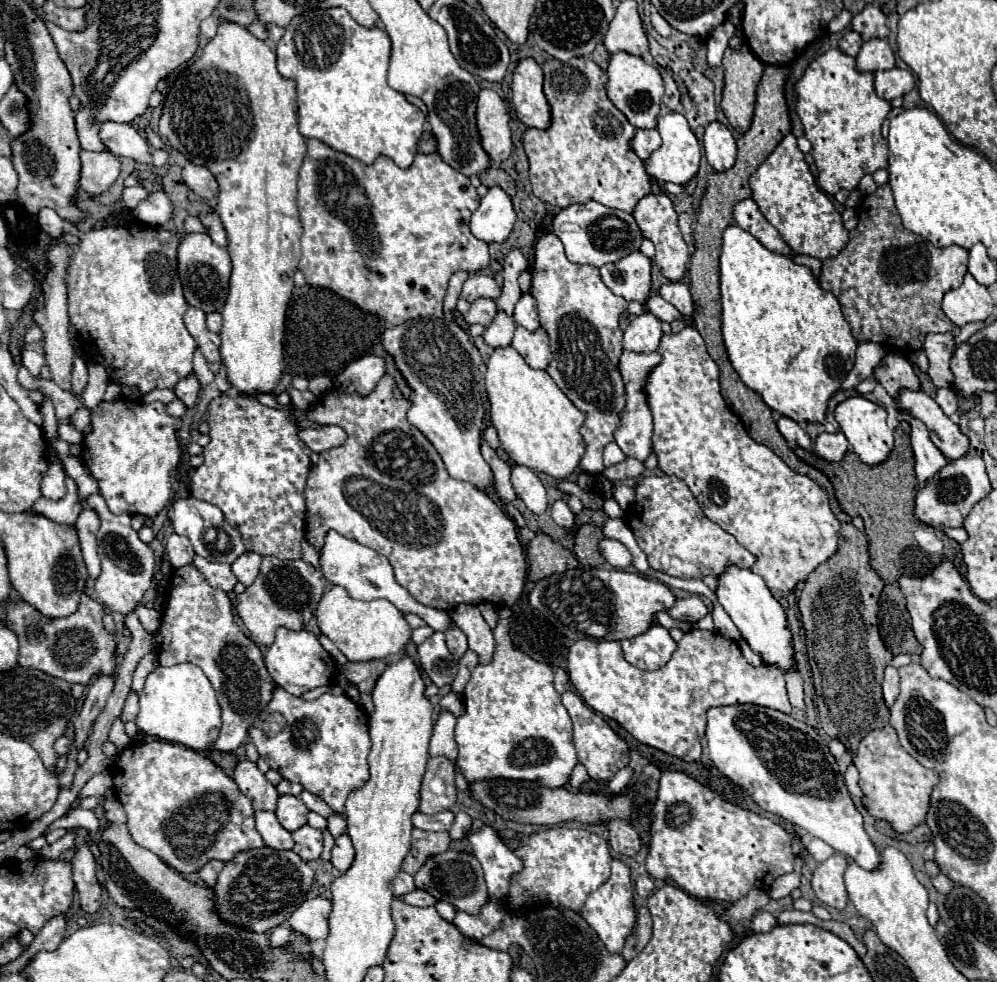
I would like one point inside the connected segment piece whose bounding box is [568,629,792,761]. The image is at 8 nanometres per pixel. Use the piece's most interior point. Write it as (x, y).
(666, 709)

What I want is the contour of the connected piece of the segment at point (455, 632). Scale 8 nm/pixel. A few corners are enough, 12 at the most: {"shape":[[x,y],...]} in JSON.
{"shape":[[456,625],[446,631],[446,645],[454,659],[468,649],[466,635]]}

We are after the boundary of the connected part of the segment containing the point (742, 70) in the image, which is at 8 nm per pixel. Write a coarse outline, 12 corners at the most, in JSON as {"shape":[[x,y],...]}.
{"shape":[[746,43],[728,47],[722,109],[738,133],[752,123],[764,65]]}

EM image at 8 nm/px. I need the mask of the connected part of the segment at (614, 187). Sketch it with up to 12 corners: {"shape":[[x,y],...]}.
{"shape":[[588,57],[544,65],[532,191],[634,213],[654,177]]}

